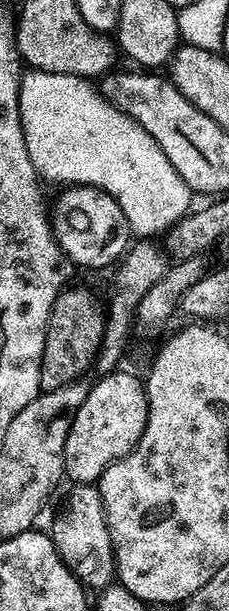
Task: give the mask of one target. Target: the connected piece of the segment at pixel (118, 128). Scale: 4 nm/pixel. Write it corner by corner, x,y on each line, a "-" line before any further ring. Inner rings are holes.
35,69
22,73
19,112
21,127
27,140
27,152
31,156
33,167
42,179
50,178
53,182
65,182
61,184
95,186
107,192
119,204
134,235
164,235
170,226
174,226
180,218
190,213
189,185
179,176
179,172
175,172
171,160
163,156
163,148
155,144
155,140
136,119
93,86
96,85
91,84
90,79
70,74
52,74

